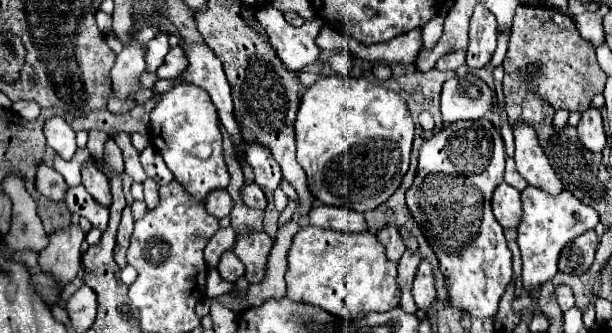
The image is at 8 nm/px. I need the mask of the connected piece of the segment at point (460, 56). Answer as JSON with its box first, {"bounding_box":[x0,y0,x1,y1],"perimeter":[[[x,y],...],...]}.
{"bounding_box":[436,50,466,70],"perimeter":[[[456,50],[456,52],[448,52],[448,56],[442,56],[436,62],[436,70],[458,70],[460,66],[464,66],[466,60],[466,52],[464,50]]]}

